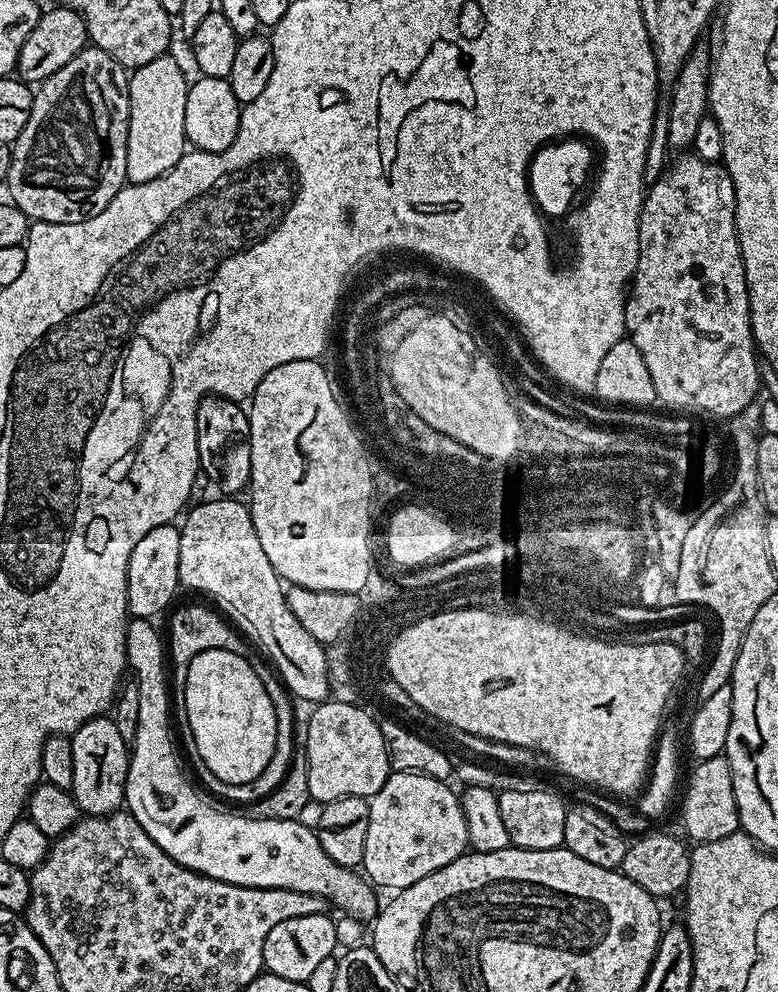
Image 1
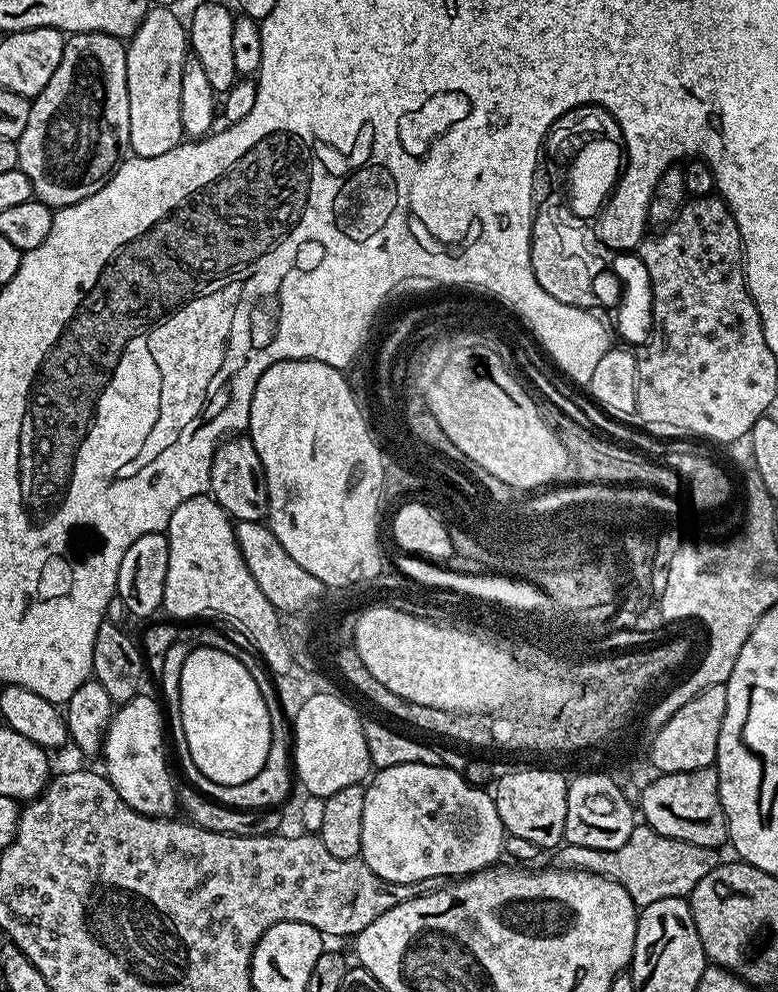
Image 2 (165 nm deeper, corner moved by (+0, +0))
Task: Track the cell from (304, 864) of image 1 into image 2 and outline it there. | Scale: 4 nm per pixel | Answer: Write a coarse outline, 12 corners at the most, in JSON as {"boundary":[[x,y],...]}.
{"boundary":[[139,694],[112,713],[102,757],[134,810],[178,808],[166,716]]}

